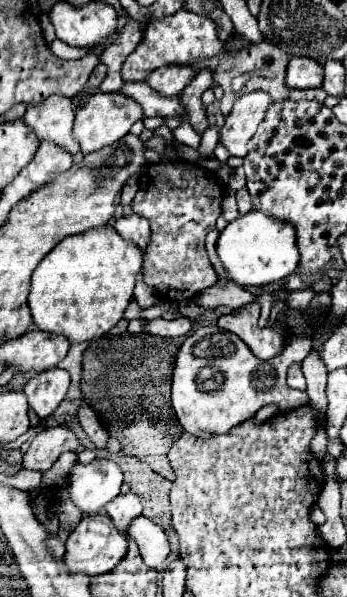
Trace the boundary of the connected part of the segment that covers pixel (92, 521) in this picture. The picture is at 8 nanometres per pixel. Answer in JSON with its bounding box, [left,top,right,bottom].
[65,515,127,575]

